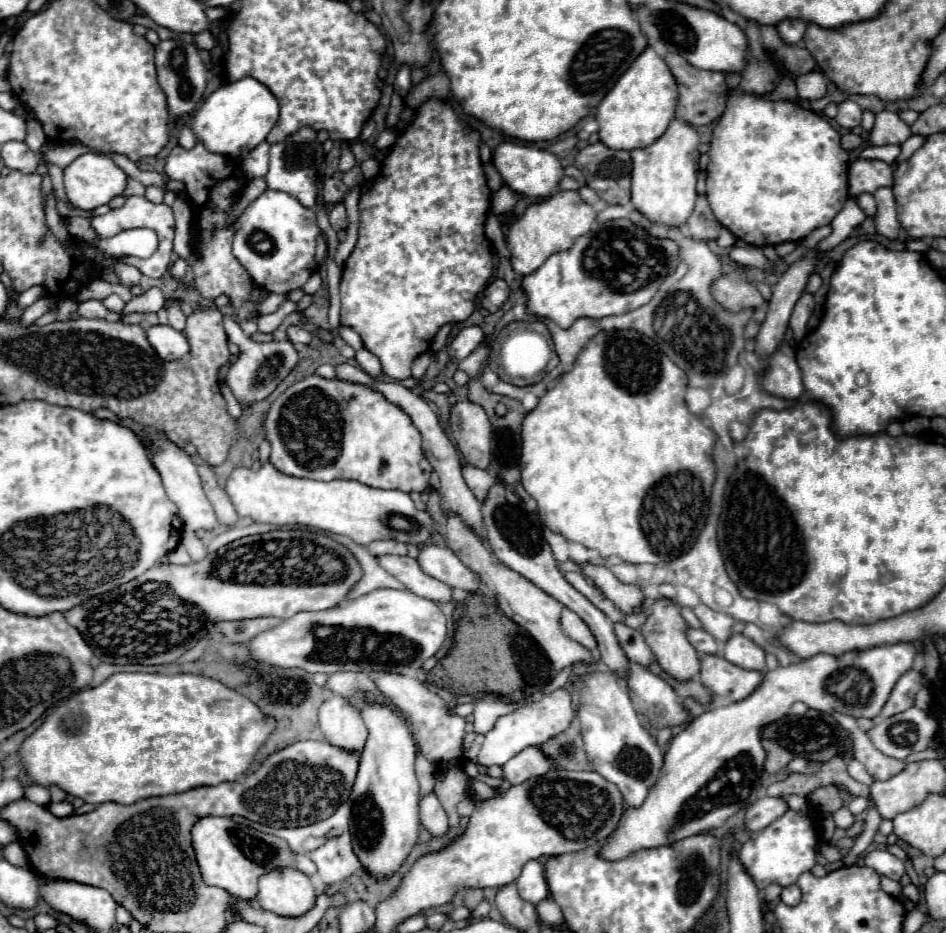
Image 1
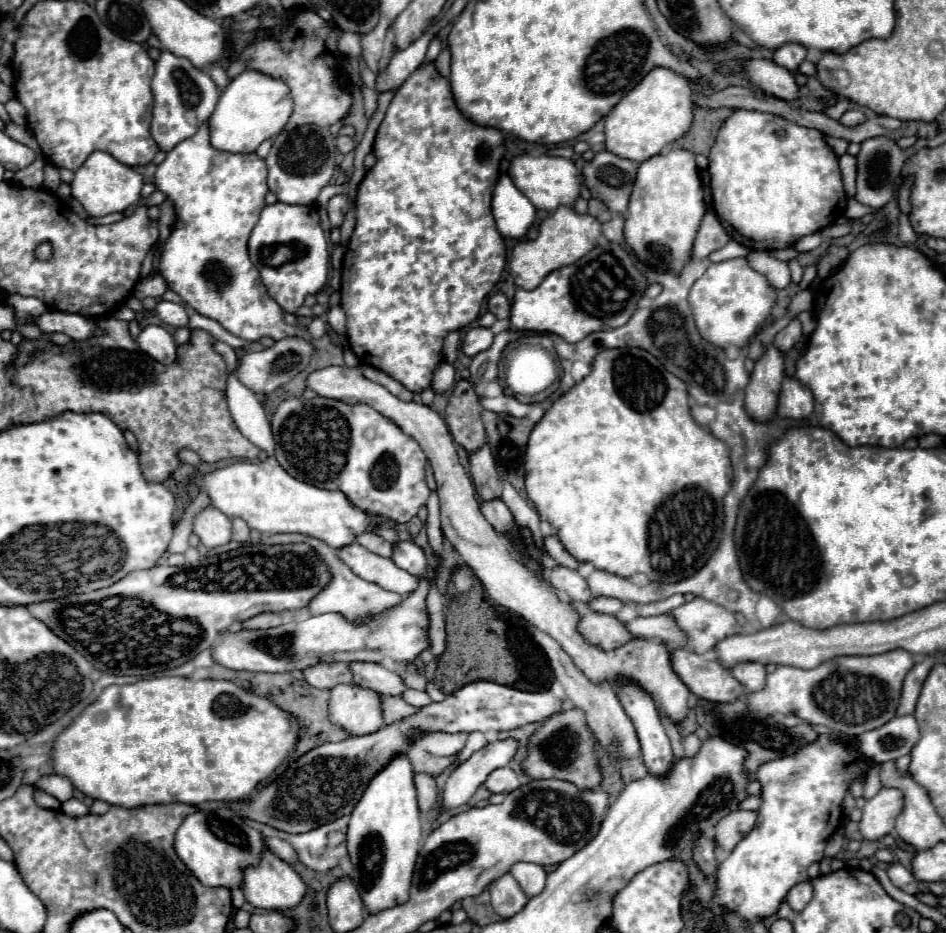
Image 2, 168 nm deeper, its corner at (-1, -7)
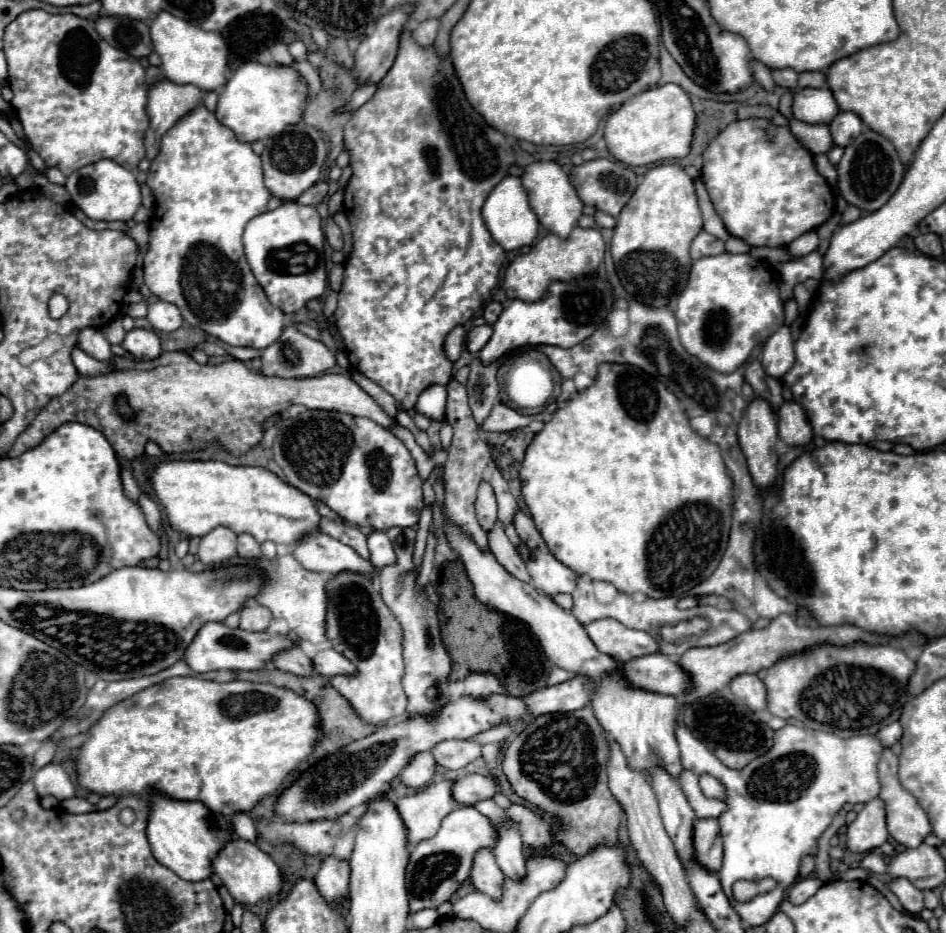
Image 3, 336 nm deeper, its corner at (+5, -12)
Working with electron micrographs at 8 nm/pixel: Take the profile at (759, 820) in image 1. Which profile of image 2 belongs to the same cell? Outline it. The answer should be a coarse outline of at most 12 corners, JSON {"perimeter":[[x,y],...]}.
{"perimeter":[[735,810],[715,824],[715,842],[731,852],[753,828],[755,812]]}

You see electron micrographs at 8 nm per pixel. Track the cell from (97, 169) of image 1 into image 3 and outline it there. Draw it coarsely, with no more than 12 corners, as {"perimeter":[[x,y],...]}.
{"perimeter":[[101,159],[67,177],[89,217],[129,221],[141,205],[135,175]]}

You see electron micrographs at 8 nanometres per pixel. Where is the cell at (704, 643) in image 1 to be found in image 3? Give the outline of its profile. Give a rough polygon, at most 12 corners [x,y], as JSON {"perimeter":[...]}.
{"perimeter":[[521,545],[531,583],[545,595],[573,593],[577,573],[545,549]]}

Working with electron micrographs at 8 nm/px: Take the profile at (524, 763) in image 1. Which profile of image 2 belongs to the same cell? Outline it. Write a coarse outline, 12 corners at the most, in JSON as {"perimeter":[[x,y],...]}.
{"perimeter":[[497,768],[483,788],[507,794],[519,788],[521,778],[511,768]]}

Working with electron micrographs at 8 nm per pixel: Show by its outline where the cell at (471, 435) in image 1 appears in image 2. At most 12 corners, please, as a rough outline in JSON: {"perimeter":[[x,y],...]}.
{"perimeter":[[487,444],[469,456],[481,500],[501,496],[499,474]]}

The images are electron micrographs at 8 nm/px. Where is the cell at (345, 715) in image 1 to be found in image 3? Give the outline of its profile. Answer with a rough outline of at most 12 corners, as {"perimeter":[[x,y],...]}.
{"perimeter":[[373,581],[327,585],[329,683],[369,725],[405,715],[403,631]]}

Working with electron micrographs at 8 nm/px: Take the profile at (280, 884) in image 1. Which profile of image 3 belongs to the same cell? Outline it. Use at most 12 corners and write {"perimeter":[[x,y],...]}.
{"perimeter":[[233,839],[213,861],[235,903],[279,895],[281,871],[267,853]]}

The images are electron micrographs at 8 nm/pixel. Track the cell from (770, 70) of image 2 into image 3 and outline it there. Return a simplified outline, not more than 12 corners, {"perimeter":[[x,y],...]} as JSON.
{"perimeter":[[823,87],[797,91],[791,111],[805,123],[829,123],[839,113]]}

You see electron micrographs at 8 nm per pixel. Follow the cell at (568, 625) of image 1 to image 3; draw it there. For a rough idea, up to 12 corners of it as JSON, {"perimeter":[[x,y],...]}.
{"perimeter":[[615,619],[585,631],[601,653],[629,661],[659,651],[649,633]]}

